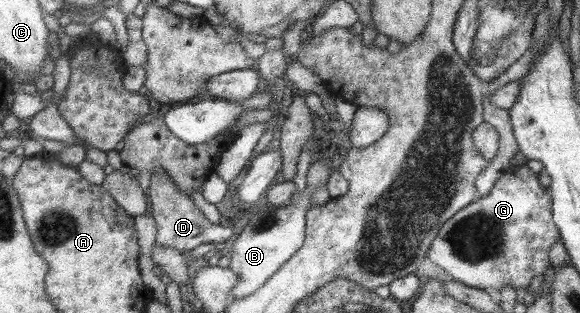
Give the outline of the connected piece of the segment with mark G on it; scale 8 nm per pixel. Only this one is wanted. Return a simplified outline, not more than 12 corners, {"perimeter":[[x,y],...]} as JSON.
{"perimeter":[[526,165],[429,246],[446,277],[527,289],[559,239]]}

